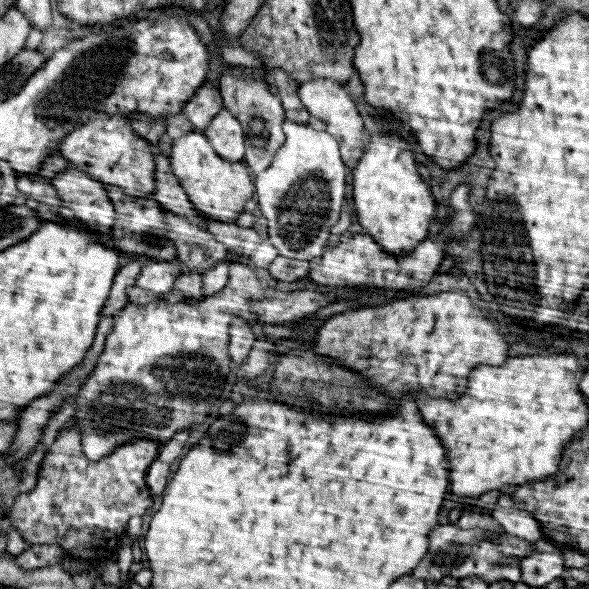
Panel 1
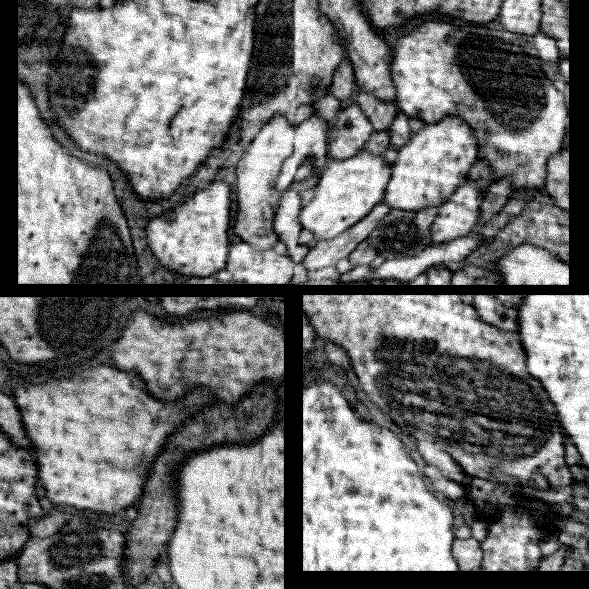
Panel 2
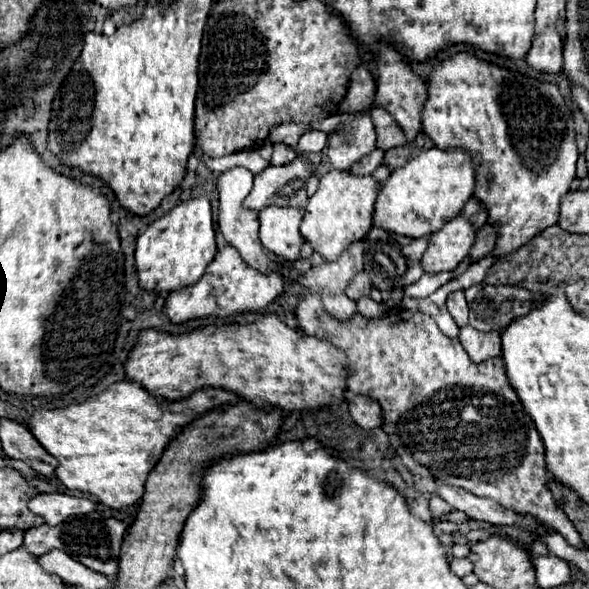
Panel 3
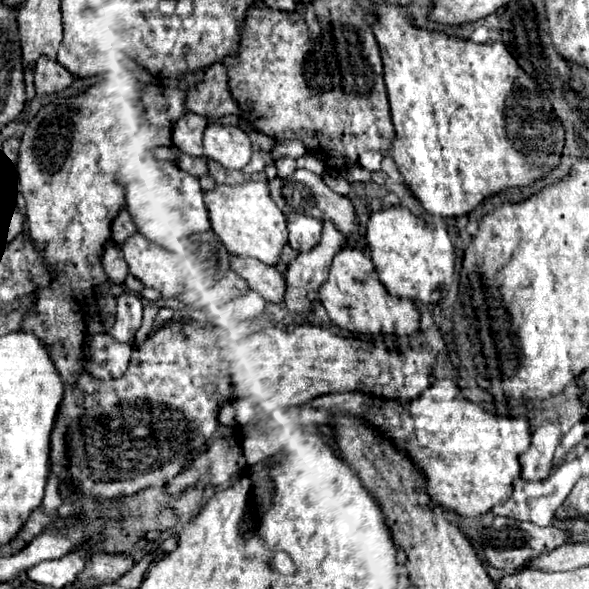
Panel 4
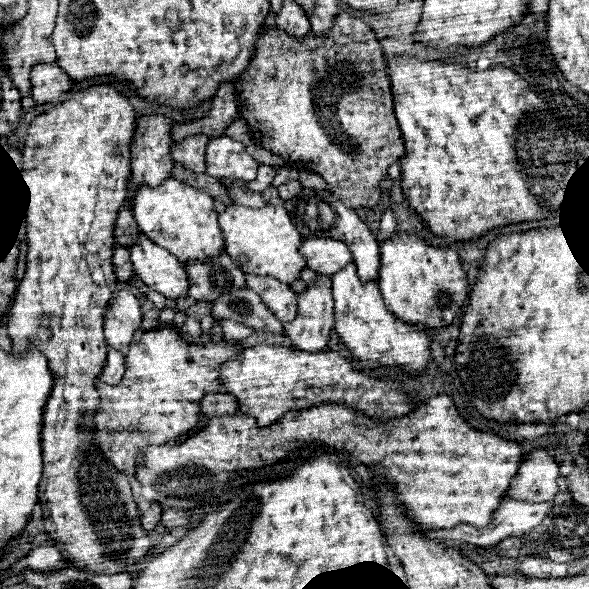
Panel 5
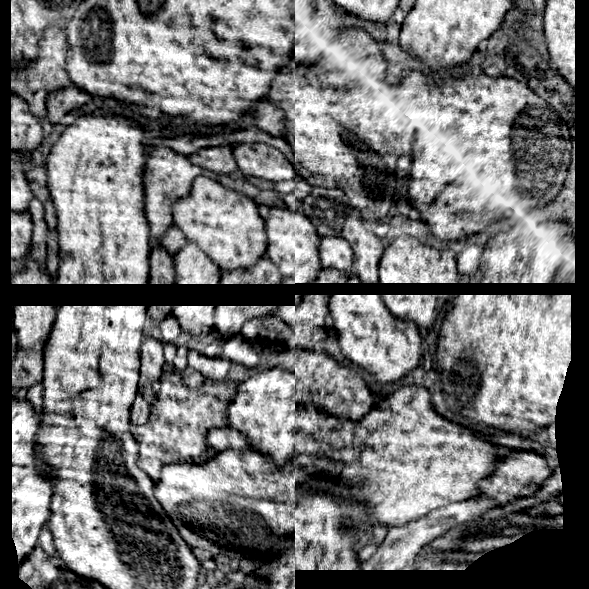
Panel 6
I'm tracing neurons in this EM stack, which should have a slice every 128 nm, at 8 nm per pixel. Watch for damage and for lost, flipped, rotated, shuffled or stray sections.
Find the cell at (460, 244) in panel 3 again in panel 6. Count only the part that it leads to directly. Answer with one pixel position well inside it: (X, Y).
(195, 278)

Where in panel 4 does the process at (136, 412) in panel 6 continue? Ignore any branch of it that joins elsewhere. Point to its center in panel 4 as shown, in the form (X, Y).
(106, 358)

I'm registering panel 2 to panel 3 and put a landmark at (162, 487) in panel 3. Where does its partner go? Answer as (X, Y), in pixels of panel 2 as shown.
(157, 501)

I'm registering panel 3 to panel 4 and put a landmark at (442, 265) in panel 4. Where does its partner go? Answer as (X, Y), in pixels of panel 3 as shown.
(141, 273)

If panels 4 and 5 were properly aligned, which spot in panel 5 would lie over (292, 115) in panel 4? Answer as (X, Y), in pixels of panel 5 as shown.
(297, 125)

